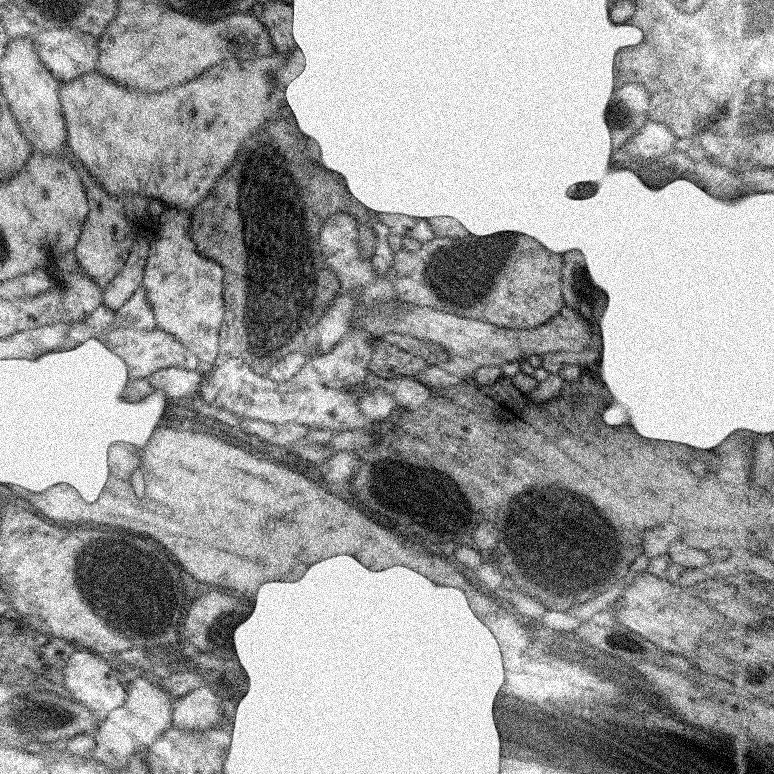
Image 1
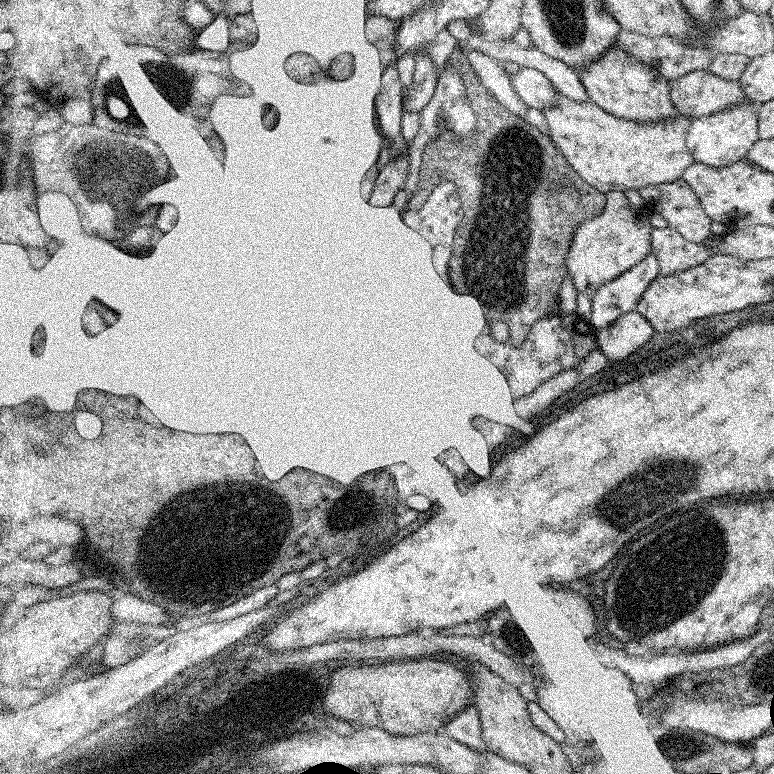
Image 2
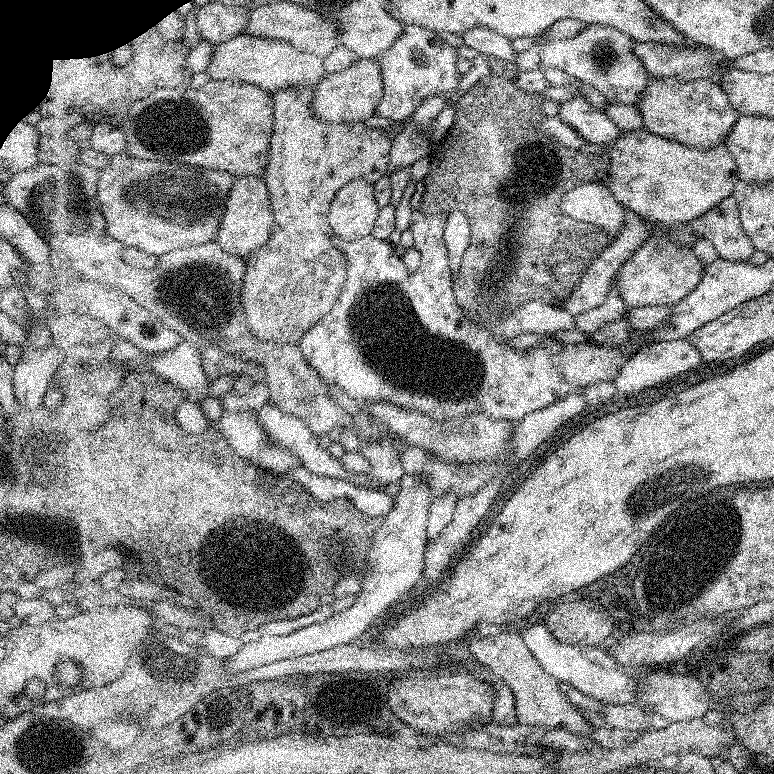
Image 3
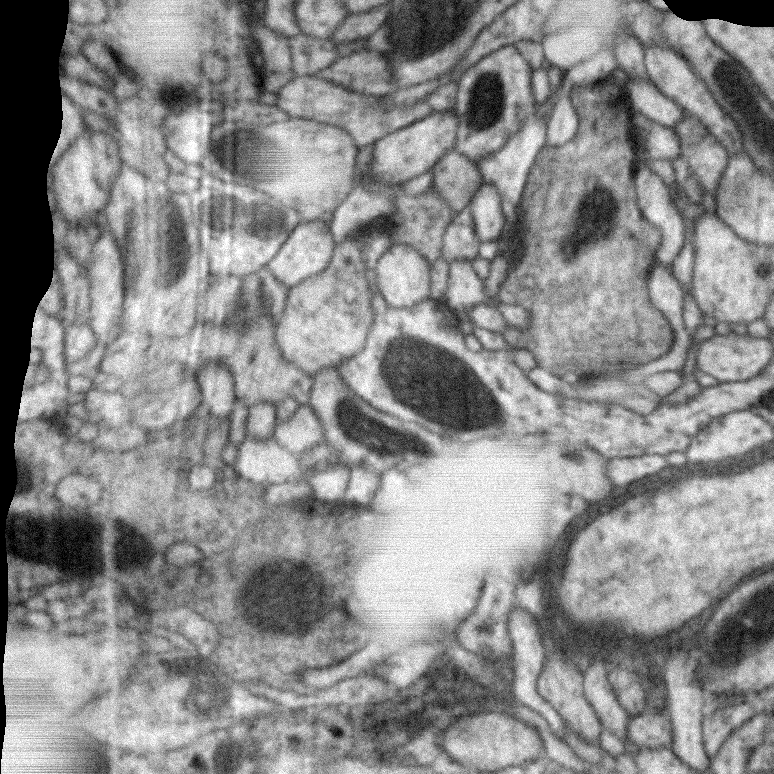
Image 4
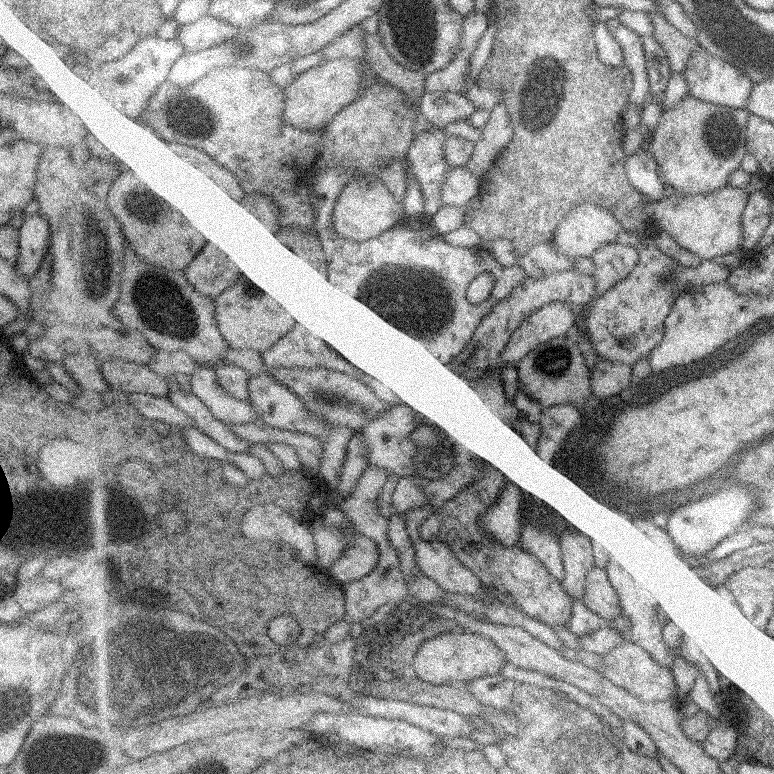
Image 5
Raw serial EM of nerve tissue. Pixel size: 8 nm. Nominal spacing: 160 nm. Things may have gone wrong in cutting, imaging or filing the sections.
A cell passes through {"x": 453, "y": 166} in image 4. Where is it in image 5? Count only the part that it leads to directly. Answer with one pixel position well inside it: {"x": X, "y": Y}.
{"x": 236, "y": 115}

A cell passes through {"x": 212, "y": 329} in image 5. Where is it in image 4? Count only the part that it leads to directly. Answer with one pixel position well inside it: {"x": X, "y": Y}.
{"x": 221, "y": 300}

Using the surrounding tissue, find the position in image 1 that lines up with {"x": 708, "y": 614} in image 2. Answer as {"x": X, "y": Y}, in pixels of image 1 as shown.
{"x": 69, "y": 604}

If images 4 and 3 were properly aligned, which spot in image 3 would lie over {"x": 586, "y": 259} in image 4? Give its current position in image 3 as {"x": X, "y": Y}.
{"x": 508, "y": 178}

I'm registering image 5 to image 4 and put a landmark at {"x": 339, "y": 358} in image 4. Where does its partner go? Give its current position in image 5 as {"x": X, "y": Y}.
{"x": 292, "y": 338}

